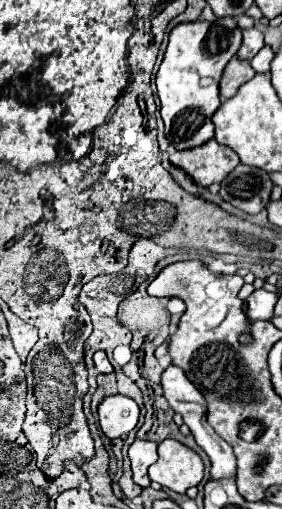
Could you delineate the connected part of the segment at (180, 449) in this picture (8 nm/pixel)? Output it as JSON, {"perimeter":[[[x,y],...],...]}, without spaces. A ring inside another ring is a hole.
{"perimeter":[[[162,440],[158,444],[158,460],[148,472],[152,482],[174,492],[186,492],[190,486],[198,486],[204,476],[202,458],[178,440]]]}

